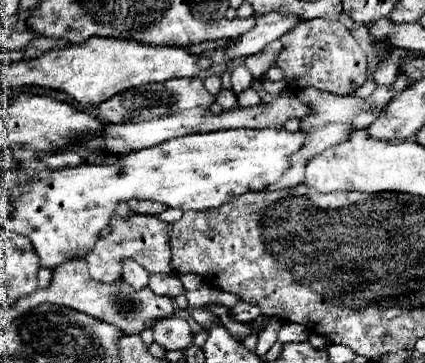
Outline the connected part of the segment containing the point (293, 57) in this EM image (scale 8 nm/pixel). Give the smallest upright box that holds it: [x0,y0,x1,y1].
[277,20,367,94]

